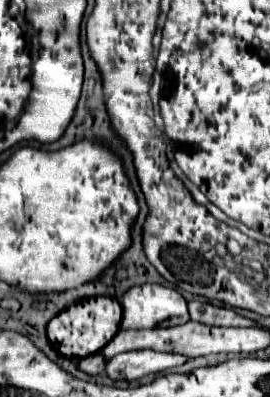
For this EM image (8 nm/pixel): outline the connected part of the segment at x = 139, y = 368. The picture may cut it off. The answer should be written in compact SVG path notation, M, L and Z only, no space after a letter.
M135 350L123 352L111 360L107 360L107 376L113 380L139 380L147 374L157 374L175 366L183 366L189 358L171 352L155 352L155 350Z

